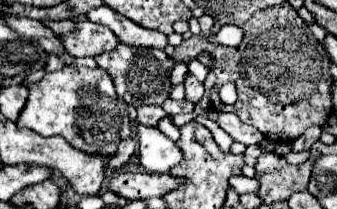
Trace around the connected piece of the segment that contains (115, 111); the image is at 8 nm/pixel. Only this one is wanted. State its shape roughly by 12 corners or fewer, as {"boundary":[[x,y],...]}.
{"boundary":[[101,68],[29,86],[17,126],[113,156],[127,106]]}

